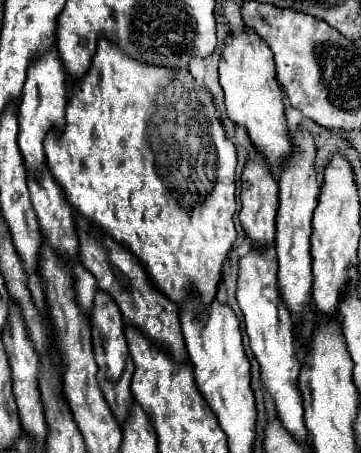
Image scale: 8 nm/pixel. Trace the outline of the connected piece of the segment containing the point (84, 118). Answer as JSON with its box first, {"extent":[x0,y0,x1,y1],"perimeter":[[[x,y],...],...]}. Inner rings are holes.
{"extent":[44,36,236,302],"perimeter":[[[104,36],[98,40],[96,54],[92,56],[88,72],[72,84],[70,100],[66,106],[66,126],[62,132],[50,130],[44,138],[44,152],[46,152],[46,164],[56,178],[56,182],[64,188],[64,194],[68,196],[72,208],[96,222],[106,234],[110,234],[118,244],[128,248],[140,262],[144,262],[144,270],[148,276],[152,276],[152,282],[160,292],[164,292],[172,302],[180,302],[190,294],[190,288],[196,288],[200,294],[200,300],[214,300],[216,288],[220,282],[222,264],[228,258],[228,252],[236,240],[234,230],[234,212],[236,212],[236,198],[234,198],[234,170],[236,170],[236,148],[226,138],[222,122],[216,118],[216,110],[212,106],[212,96],[206,88],[200,88],[192,74],[188,70],[174,70],[168,66],[156,66],[156,64],[144,64],[128,54],[124,54],[118,46],[108,42]]]}

